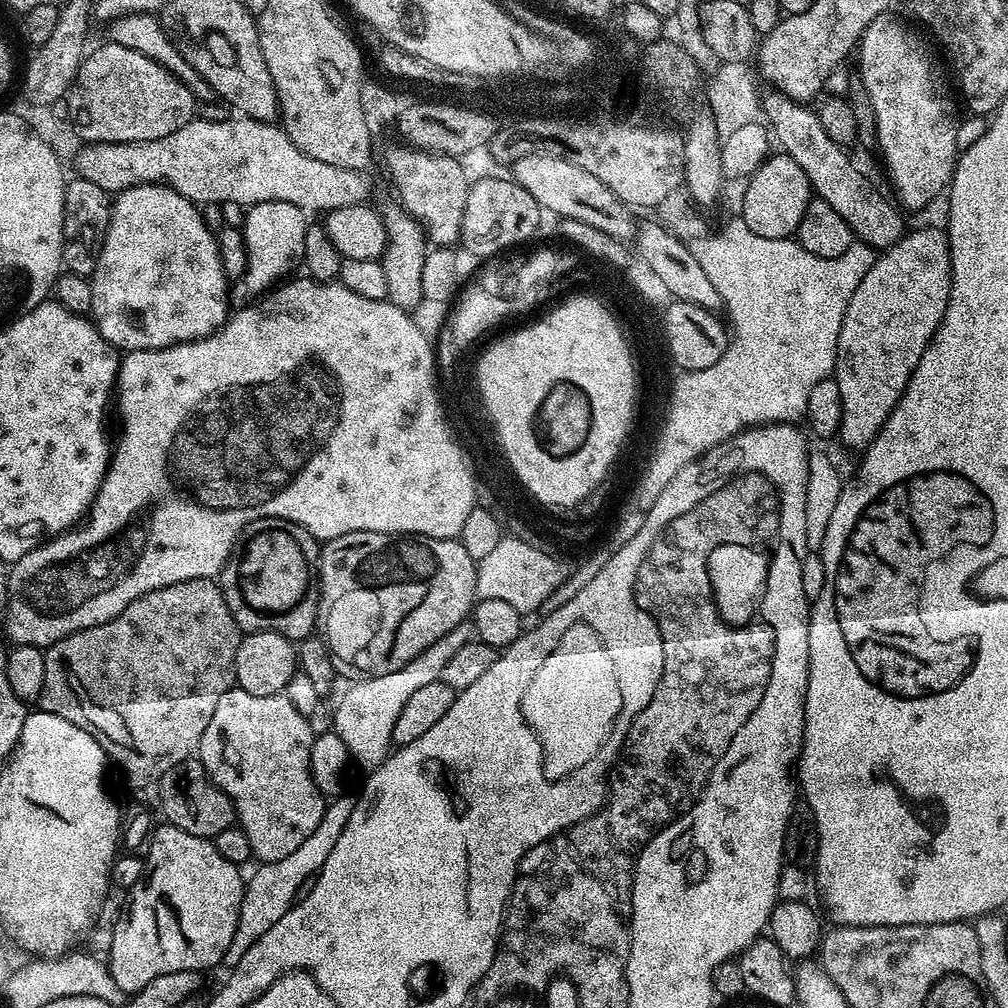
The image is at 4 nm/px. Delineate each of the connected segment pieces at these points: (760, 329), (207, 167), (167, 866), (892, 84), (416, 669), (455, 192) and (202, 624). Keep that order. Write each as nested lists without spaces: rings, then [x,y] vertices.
[[[676,216],[670,228],[679,240],[684,241],[690,254],[698,258],[698,266],[702,266],[710,282],[714,282],[720,303],[724,310],[728,310],[732,337],[720,363],[693,372],[687,379],[680,380],[679,387],[676,387],[675,404],[672,404],[663,443],[659,445],[655,461],[646,464],[647,477],[643,478],[642,488],[634,492],[637,504],[648,507],[654,506],[658,494],[670,486],[678,470],[705,456],[711,448],[738,435],[745,428],[769,422],[791,424],[805,419],[810,390],[836,371],[838,334],[842,330],[846,306],[854,290],[858,290],[858,282],[866,278],[866,270],[874,266],[877,258],[874,249],[861,242],[853,242],[846,254],[838,254],[838,258],[818,258],[795,239],[762,238],[754,234],[739,218],[733,218],[709,236],[696,216]]]
[[[243,114],[233,115],[226,120],[200,120],[193,118],[186,126],[174,130],[174,134],[166,134],[166,138],[154,138],[150,142],[84,144],[77,151],[74,163],[76,163],[75,175],[86,182],[94,182],[94,186],[98,186],[103,192],[115,194],[127,188],[133,188],[135,184],[169,184],[174,190],[178,190],[178,194],[182,194],[197,206],[205,206],[204,204],[244,204],[243,206],[251,206],[261,204],[262,202],[290,202],[294,206],[301,208],[306,214],[313,214],[312,212],[327,214],[338,210],[342,206],[354,206],[355,204],[365,203],[369,199],[367,196],[372,192],[372,180],[367,176],[369,174],[367,171],[330,166],[330,162],[318,162],[318,158],[310,158],[310,154],[298,150],[298,146],[294,146],[294,142],[290,142],[290,138],[284,133],[283,127],[279,123],[266,120],[252,120],[249,116]]]
[[[167,822],[161,823],[161,825],[161,828],[159,825],[150,837],[150,843],[146,849],[143,879],[130,891],[132,901],[129,904],[127,901],[126,911],[121,915],[120,921],[116,923],[114,942],[110,946],[108,954],[108,973],[112,975],[114,982],[118,982],[118,986],[126,994],[142,990],[142,986],[146,986],[146,982],[158,978],[158,974],[174,974],[174,970],[194,970],[203,973],[204,968],[214,967],[219,960],[223,961],[227,957],[230,942],[234,942],[234,930],[238,930],[238,918],[240,917],[240,907],[242,906],[246,883],[245,877],[243,875],[240,877],[241,869],[237,865],[226,862],[226,858],[222,858],[222,854],[218,854],[216,845],[211,839],[186,834],[186,830],[178,830],[174,825]]]
[[[885,14],[874,18],[874,22],[866,26],[864,36],[858,45],[858,57],[860,56],[858,75],[865,84],[874,108],[874,118],[877,120],[876,147],[878,155],[880,154],[885,166],[888,167],[888,180],[896,191],[895,199],[904,210],[924,208],[939,192],[941,195],[952,182],[952,171],[955,170],[958,159],[956,139],[960,136],[960,124],[956,121],[957,101],[954,96],[952,101],[947,86],[943,84],[944,76],[940,73],[931,50],[924,45],[925,37],[911,23],[903,24],[898,17],[892,15]]]
[[[464,624],[454,626],[454,630],[442,634],[438,642],[426,646],[422,654],[410,658],[410,662],[406,662],[402,670],[394,670],[394,674],[372,676],[368,680],[358,680],[347,685],[349,688],[341,694],[340,701],[336,704],[334,730],[340,735],[342,742],[346,742],[349,757],[355,763],[357,760],[364,770],[377,768],[393,751],[394,722],[398,722],[402,706],[406,706],[414,690],[440,679],[447,660],[466,643],[464,631],[466,632]]]
[[[392,148],[388,152],[388,172],[400,183],[400,200],[405,212],[413,216],[424,228],[424,235],[433,245],[455,245],[460,239],[462,230],[462,214],[466,208],[466,194],[470,187],[470,179],[464,173],[459,159],[454,156],[443,156],[441,152],[427,153],[419,150],[404,150],[399,152]]]
[[[194,578],[150,590],[110,622],[70,634],[44,649],[46,678],[42,681],[39,711],[58,714],[58,718],[82,726],[134,787],[155,785],[166,770],[197,755],[202,734],[206,734],[222,694],[236,684],[236,655],[241,639],[242,630],[234,622],[215,579]]]

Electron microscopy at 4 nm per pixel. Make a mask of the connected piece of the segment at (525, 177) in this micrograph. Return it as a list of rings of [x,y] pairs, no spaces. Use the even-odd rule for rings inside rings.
[[[533,150],[527,156],[512,161],[510,165],[511,179],[528,191],[530,198],[538,202],[545,213],[553,212],[556,218],[578,218],[578,222],[586,222],[597,230],[610,234],[610,238],[628,242],[634,236],[634,224],[628,217],[629,205],[624,204],[599,178],[582,170],[582,166],[574,166],[574,162],[566,162],[566,158],[550,156],[540,150]]]

